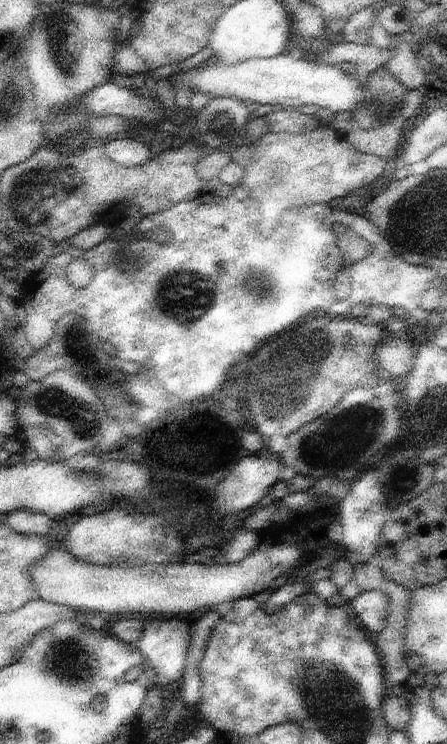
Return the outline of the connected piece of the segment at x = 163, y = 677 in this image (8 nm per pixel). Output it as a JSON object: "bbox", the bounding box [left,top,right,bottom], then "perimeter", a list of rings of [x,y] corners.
{"bbox":[139,617,190,687],"perimeter":[[[175,617],[152,620],[144,626],[139,651],[156,671],[158,687],[182,679],[190,642],[190,624]]]}

